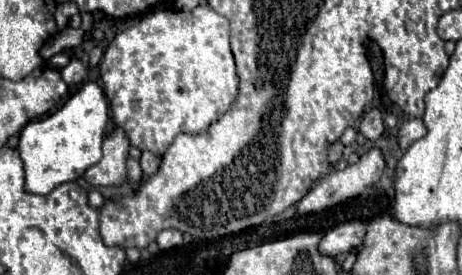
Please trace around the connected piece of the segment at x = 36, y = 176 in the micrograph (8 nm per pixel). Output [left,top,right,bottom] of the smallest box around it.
[19,81,109,195]

